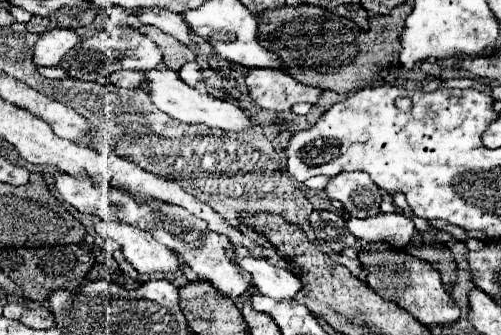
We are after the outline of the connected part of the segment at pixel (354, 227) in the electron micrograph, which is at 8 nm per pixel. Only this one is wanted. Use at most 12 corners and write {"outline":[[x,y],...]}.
{"outline":[[402,212],[354,218],[346,228],[358,240],[404,248],[418,230]]}

